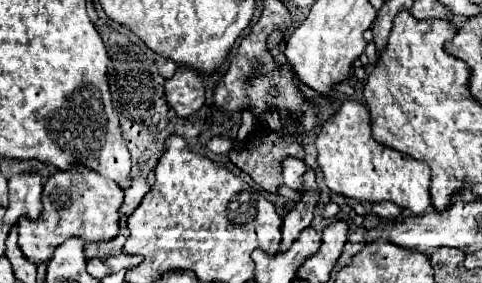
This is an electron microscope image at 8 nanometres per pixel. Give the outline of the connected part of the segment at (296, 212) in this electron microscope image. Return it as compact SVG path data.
M307 168L307 172L301 178L305 186L299 192L301 198L293 204L293 210L283 218L283 240L279 248L281 252L287 250L287 246L291 246L291 242L299 236L299 232L311 224L311 218L315 214L315 208L321 196L321 188L317 184L317 176L313 168Z

